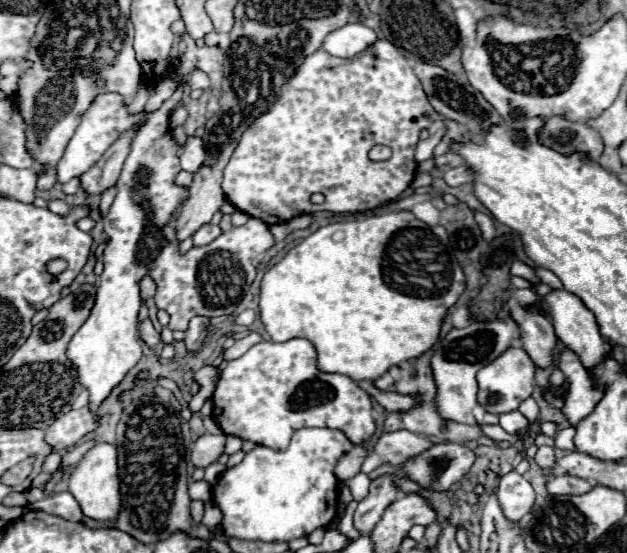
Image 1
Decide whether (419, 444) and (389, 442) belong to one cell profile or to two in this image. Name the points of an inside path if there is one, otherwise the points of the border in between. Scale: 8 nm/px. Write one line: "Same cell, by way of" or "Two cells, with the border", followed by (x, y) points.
Same cell, by way of (404, 439)

